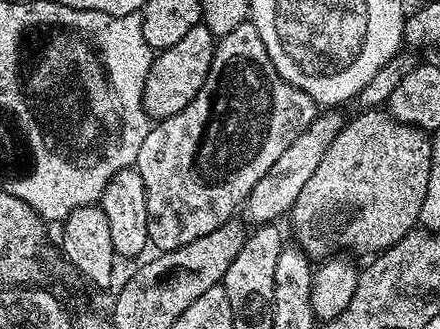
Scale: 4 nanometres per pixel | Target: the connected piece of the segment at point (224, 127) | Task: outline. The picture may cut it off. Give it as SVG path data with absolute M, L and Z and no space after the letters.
M250 21L243 22L232 32L218 36L215 44L215 52L213 53L212 65L205 77L204 84L201 85L200 91L196 93L191 101L179 113L169 116L167 119L158 120L152 126L151 132L145 137L145 141L141 144L140 153L134 166L139 172L141 181L145 185L145 201L147 202L147 238L152 248L156 252L172 251L173 249L181 249L185 245L189 245L189 241L197 241L197 237L205 237L205 233L213 233L213 229L217 229L221 224L227 222L236 214L235 210L242 208L247 202L247 195L253 189L253 185L257 185L257 181L261 181L261 177L265 173L269 173L277 159L281 157L281 153L292 145L301 133L305 132L317 114L317 105L309 97L309 93L305 93L301 89L294 87L289 81L285 81L281 77L281 73L277 73L277 69L273 65L273 61L269 57L269 53L265 49L265 41L261 41L261 36L253 23Z

